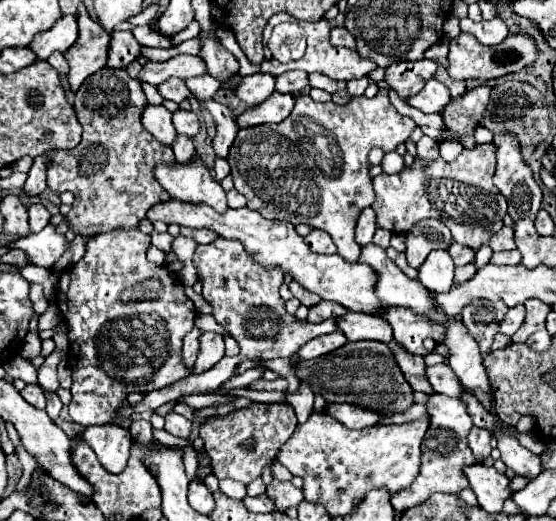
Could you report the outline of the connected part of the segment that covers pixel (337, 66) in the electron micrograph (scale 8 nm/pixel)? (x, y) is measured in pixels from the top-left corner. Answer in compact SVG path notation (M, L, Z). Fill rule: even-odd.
M320 19L318 23L304 23L304 21L302 21L300 27L306 31L308 47L306 47L306 53L304 53L302 59L290 61L290 63L280 63L280 61L276 61L276 59L272 57L270 49L266 47L266 41L268 41L270 33L272 33L272 25L268 23L268 25L264 27L264 53L266 53L266 57L264 57L262 65L260 65L264 73L270 73L270 75L276 75L276 77L278 77L278 75L282 75L282 73L286 73L286 71L290 71L290 69L300 69L300 71L306 71L306 73L322 73L322 75L326 75L326 77L330 77L330 79L344 79L344 81L350 81L350 79L368 77L368 75L378 67L374 61L362 59L362 57L360 57L356 51L352 51L352 49L334 47L334 45L330 43L330 39L328 39L328 35L330 35L330 23L328 23L326 19Z

